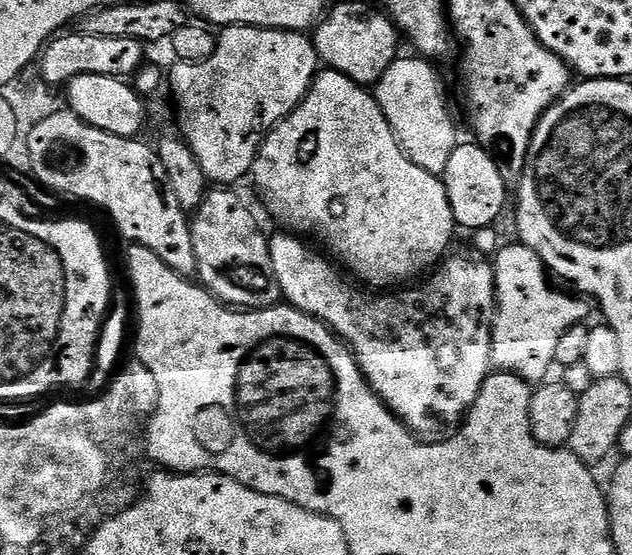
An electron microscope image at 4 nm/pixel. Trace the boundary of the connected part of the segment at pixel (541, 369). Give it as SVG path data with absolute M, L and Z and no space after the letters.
M522 242L514 243L504 243L493 256L496 310L495 324L491 327L491 333L493 334L491 366L492 369L501 372L517 374L528 384L538 386L550 377L547 375L550 374L551 368L556 367L557 341L565 335L565 330L582 324L588 319L586 316L590 314L592 305L578 295L570 294L571 296L566 296L565 293L551 288L550 282L547 281L548 273L545 271L542 258Z

